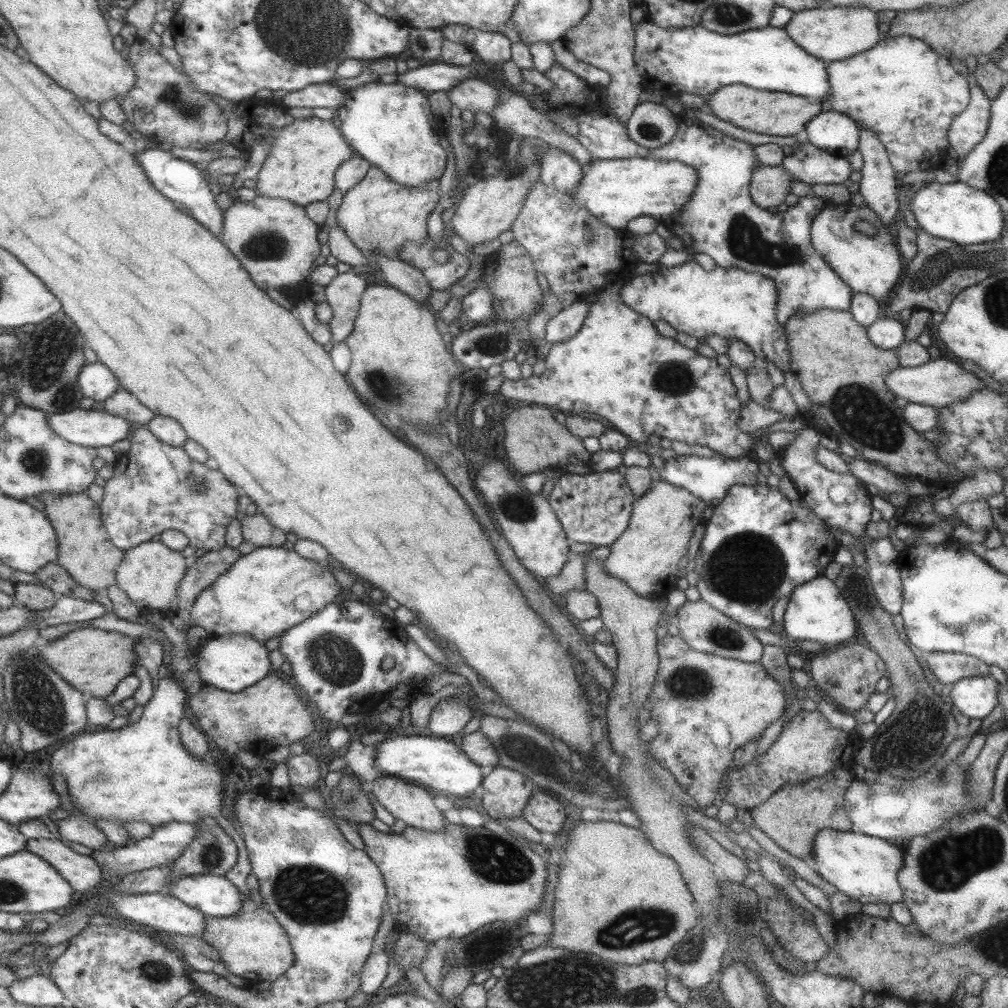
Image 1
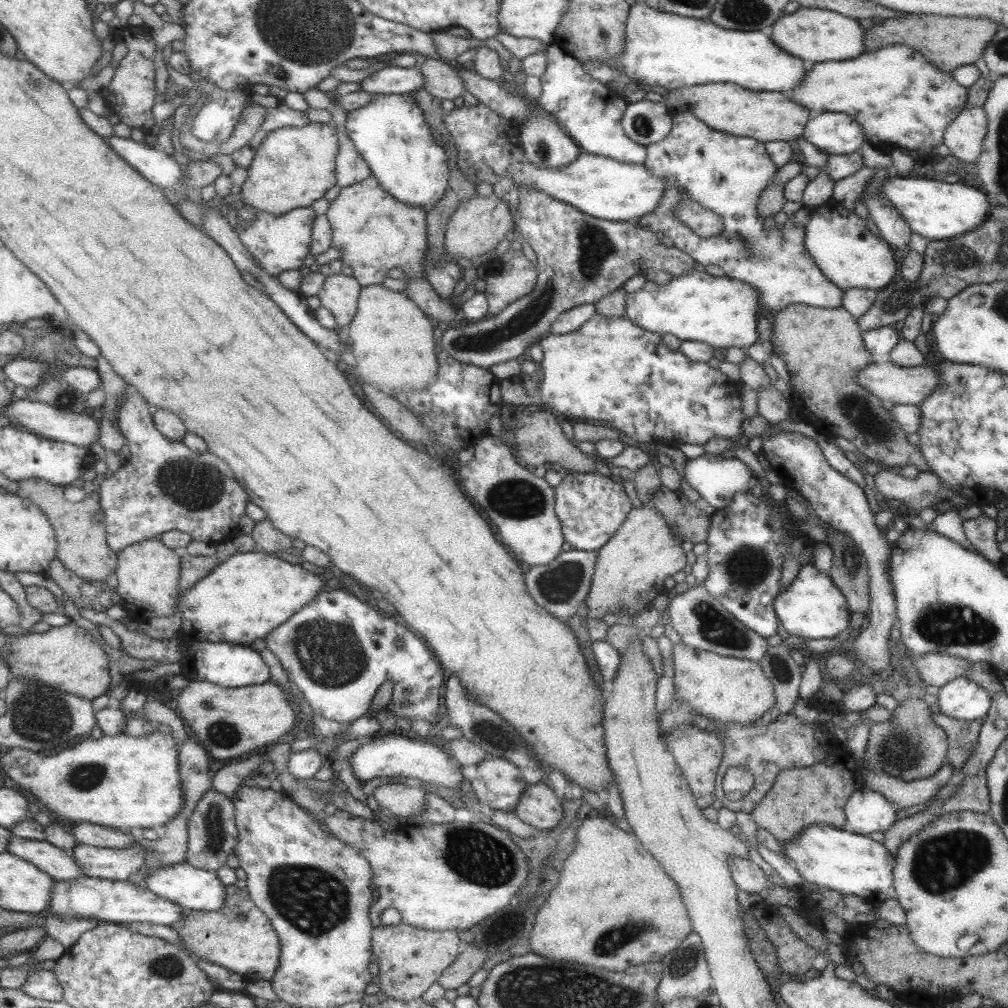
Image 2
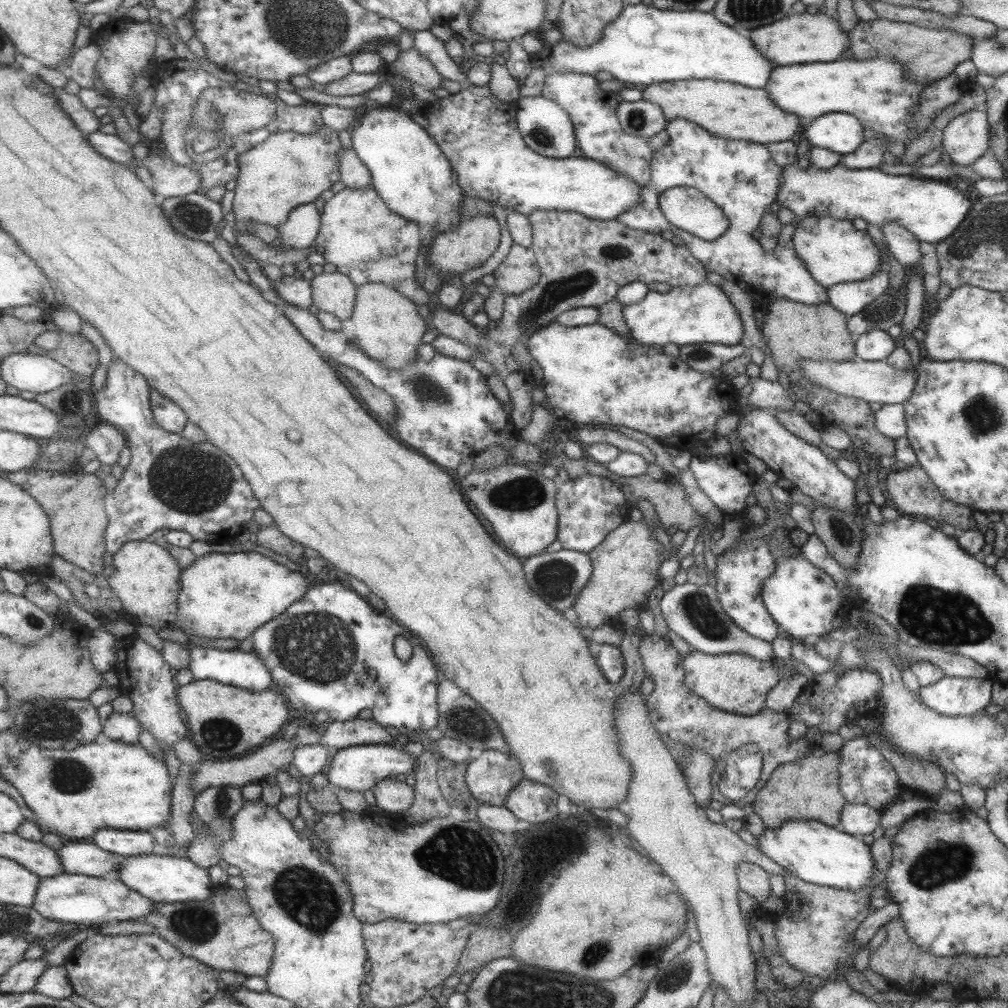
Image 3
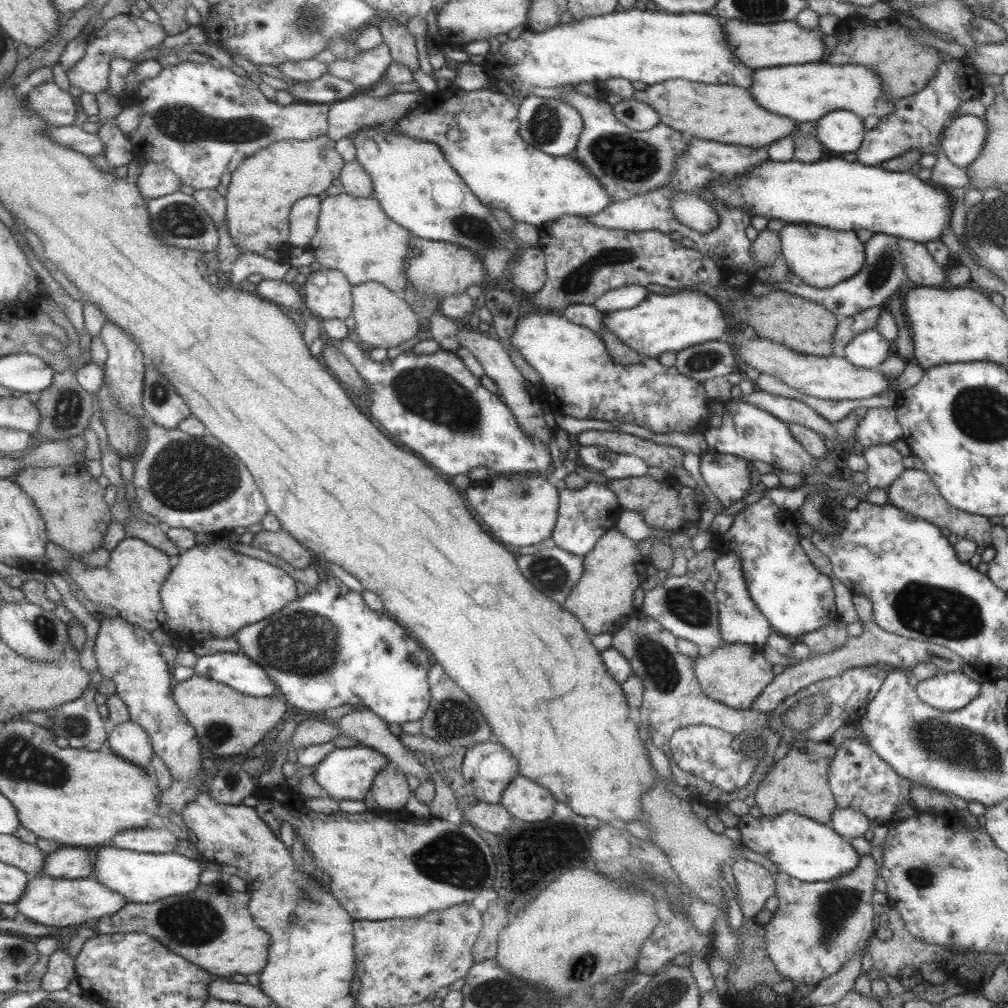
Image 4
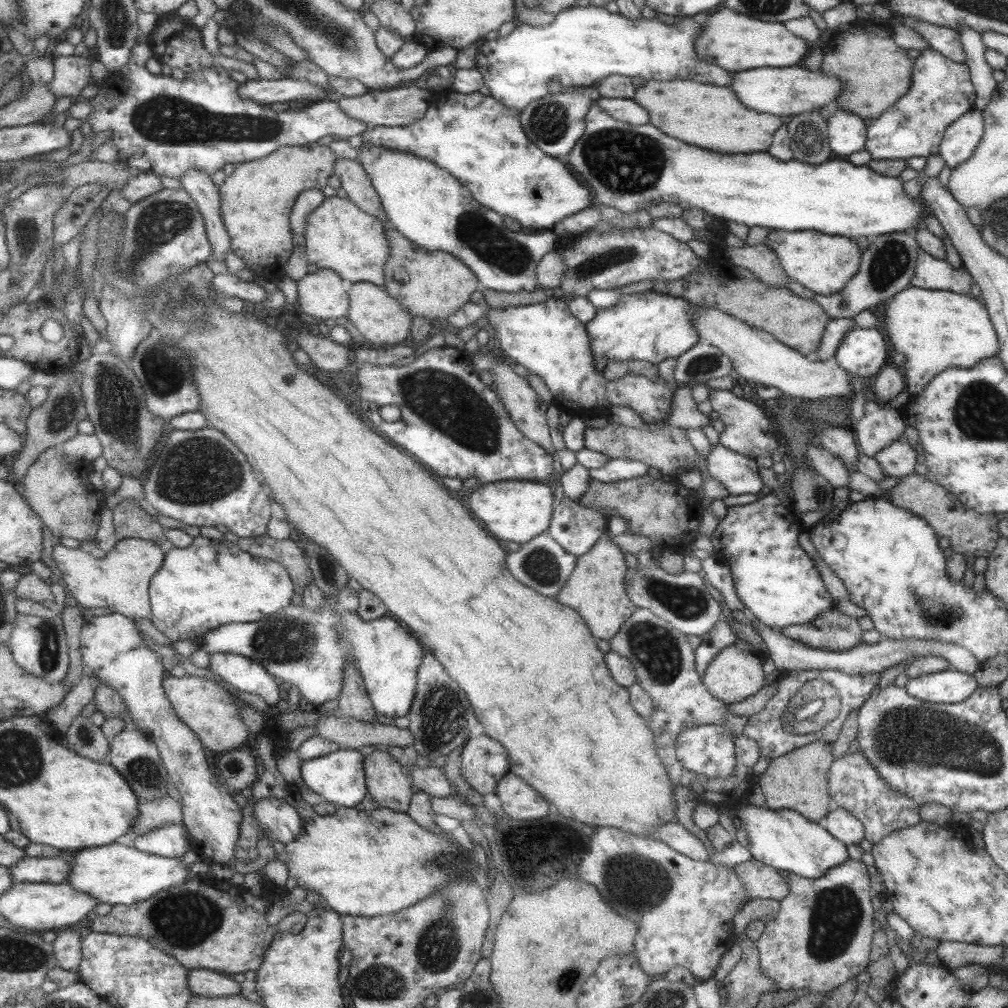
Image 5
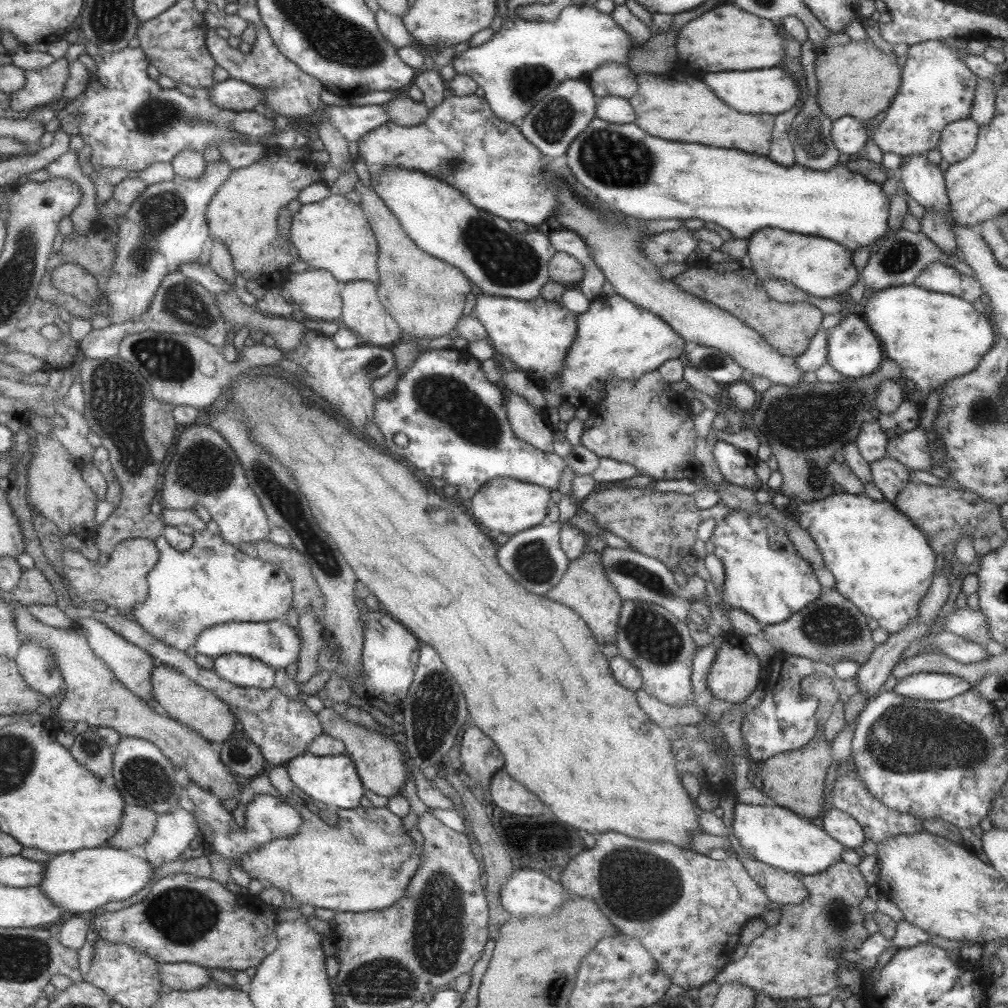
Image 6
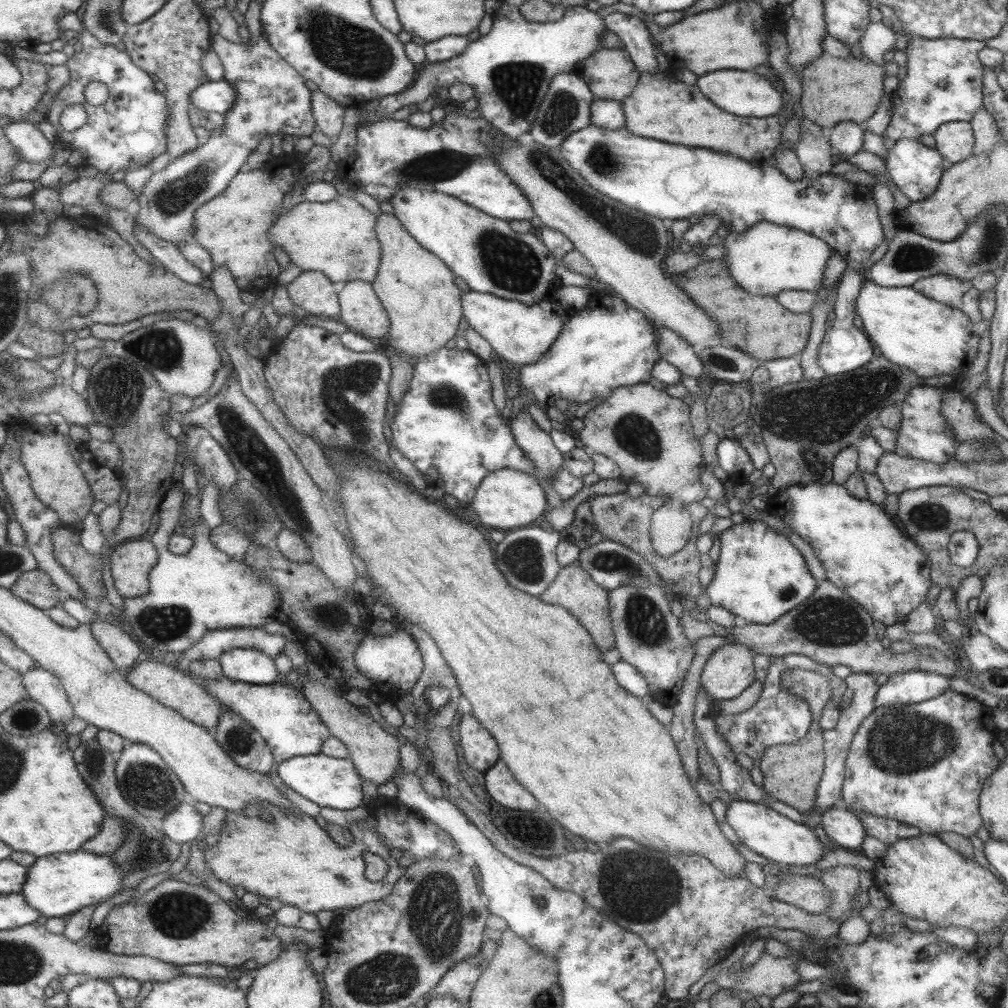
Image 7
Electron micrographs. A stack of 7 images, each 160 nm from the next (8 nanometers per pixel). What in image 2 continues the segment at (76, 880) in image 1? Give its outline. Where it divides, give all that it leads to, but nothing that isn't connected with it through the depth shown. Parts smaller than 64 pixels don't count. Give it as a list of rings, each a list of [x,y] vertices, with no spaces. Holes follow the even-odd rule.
[[[13,835],[8,844],[8,851],[36,864],[57,881],[68,881],[85,875],[75,856],[51,844],[47,839],[29,840]]]

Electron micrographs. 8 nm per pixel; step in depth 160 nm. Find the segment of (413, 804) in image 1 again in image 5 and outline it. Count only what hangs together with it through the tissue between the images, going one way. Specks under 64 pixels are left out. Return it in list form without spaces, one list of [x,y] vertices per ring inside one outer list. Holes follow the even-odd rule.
[[[375,745],[362,758],[362,765],[366,792],[379,807],[405,813],[413,795],[412,783],[408,773],[386,747]]]

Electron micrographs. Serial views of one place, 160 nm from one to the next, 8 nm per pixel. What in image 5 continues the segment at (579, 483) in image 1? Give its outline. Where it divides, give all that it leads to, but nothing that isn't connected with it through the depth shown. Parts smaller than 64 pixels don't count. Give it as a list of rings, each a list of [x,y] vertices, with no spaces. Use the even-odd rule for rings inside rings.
[[[561,497],[559,504],[552,508],[548,531],[551,538],[561,545],[567,552],[579,556],[585,554],[597,542],[607,530],[607,518],[604,518],[597,508],[581,506],[578,501]]]

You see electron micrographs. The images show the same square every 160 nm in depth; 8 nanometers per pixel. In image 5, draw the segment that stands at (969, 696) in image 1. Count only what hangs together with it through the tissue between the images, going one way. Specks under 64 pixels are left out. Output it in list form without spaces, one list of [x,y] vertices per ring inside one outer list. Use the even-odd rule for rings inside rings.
[[[948,669],[933,674],[908,678],[905,693],[924,702],[959,703],[965,701],[977,688],[972,674]]]

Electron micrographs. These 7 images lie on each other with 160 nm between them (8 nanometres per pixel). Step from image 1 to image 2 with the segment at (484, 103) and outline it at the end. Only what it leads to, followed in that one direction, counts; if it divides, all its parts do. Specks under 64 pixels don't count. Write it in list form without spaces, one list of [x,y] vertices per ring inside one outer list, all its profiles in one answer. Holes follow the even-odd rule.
[[[429,57],[415,66],[424,80],[422,88],[435,98],[451,101],[466,91],[460,76],[447,61]]]

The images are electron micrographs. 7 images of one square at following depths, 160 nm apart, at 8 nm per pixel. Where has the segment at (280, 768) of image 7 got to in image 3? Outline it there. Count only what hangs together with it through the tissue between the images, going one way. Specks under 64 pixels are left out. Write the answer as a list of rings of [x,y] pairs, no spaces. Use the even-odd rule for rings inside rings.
[[[363,744],[346,746],[332,751],[329,770],[326,774],[329,785],[336,790],[345,789],[364,793],[381,779],[395,777],[397,774],[408,774],[414,770],[416,759],[403,753],[399,744]]]

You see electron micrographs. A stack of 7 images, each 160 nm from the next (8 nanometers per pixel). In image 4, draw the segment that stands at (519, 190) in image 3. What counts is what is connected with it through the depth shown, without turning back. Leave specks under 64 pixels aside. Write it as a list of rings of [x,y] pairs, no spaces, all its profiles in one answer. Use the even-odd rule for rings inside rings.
[[[453,84],[432,93],[426,93],[424,100],[404,117],[390,126],[394,132],[436,144],[443,158],[453,171],[465,182],[471,193],[485,207],[505,210],[511,219],[533,227],[541,227],[564,215],[587,217],[611,204],[612,199],[601,190],[597,178],[586,167],[569,157],[545,154],[527,144],[518,133],[519,99],[501,94],[499,91],[477,89],[471,92],[459,90]]]

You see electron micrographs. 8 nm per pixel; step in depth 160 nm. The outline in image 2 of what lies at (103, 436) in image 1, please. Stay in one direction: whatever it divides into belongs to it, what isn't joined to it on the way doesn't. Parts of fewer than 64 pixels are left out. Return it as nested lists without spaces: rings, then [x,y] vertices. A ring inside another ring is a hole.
[[[13,400],[1,414],[9,419],[10,424],[15,427],[23,428],[29,432],[35,432],[39,436],[76,444],[77,446],[90,447],[96,442],[100,435],[100,424],[89,414],[70,410],[59,410],[49,404],[33,402],[33,400]]]

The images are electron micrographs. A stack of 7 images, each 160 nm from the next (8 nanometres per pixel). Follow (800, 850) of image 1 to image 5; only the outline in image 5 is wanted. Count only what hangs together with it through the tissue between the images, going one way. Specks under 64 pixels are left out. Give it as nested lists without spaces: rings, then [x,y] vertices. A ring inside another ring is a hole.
[[[811,741],[783,756],[770,759],[767,768],[758,778],[765,807],[771,810],[789,809],[810,821],[823,818],[832,808],[828,794],[828,770],[833,762],[831,747],[830,743]]]

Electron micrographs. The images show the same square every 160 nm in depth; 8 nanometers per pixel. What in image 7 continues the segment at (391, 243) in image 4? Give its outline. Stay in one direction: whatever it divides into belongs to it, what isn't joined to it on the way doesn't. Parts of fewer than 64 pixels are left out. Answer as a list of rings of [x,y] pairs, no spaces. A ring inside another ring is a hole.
[[[337,194],[337,197],[325,203],[300,201],[287,212],[282,212],[273,222],[273,226],[268,228],[268,233],[273,248],[279,247],[281,251],[285,251],[289,256],[289,261],[303,272],[322,272],[327,280],[333,283],[346,283],[351,280],[362,280],[370,283],[375,280],[381,259],[381,248],[374,228],[375,216],[371,212],[359,206],[353,198]]]

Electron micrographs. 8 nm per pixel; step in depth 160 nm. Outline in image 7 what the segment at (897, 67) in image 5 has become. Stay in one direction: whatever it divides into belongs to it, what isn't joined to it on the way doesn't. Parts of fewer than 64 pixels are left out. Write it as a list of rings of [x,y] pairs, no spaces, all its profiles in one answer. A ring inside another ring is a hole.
[[[825,53],[805,65],[799,73],[802,91],[798,106],[803,119],[828,131],[835,124],[851,121],[859,124],[875,112],[883,94],[883,65],[873,64],[870,60],[852,55],[847,59],[835,58]]]

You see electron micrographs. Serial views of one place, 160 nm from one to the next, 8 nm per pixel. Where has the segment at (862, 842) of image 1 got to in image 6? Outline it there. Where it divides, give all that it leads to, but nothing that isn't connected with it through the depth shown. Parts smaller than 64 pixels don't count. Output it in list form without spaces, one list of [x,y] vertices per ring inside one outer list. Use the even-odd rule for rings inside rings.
[[[735,803],[731,834],[741,848],[759,862],[796,875],[812,875],[824,871],[829,865],[841,861],[844,846],[833,840],[823,829],[803,821],[797,813],[775,804]]]

